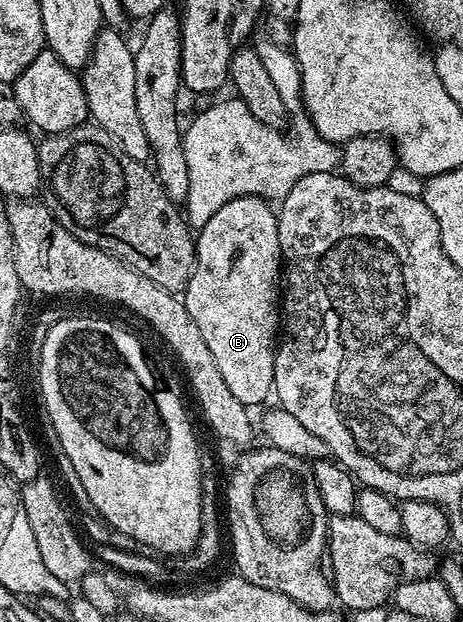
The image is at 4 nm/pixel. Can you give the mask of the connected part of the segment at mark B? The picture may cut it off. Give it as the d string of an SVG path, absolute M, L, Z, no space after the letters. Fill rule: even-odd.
M238 196L225 202L225 206L221 206L221 210L217 210L217 214L213 214L213 218L209 218L209 222L205 222L205 226L198 229L195 241L195 269L181 299L183 305L189 310L189 318L197 322L197 330L201 330L201 335L209 346L209 354L213 354L213 362L217 362L217 370L221 370L221 378L225 378L225 386L229 386L229 390L237 397L237 402L254 406L261 403L266 396L270 397L275 382L273 370L275 369L277 333L281 328L281 257L279 255L279 218L276 209L268 201L261 196Z

